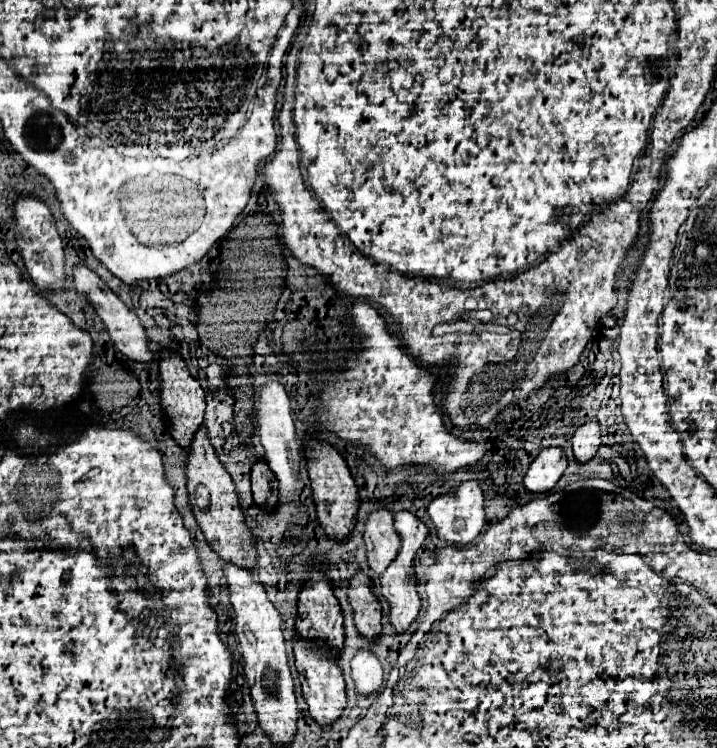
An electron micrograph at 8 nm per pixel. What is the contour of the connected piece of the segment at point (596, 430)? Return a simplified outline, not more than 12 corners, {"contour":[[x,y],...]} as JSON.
{"contour":[[598,420],[582,424],[572,450],[578,462],[588,462],[600,446]]}

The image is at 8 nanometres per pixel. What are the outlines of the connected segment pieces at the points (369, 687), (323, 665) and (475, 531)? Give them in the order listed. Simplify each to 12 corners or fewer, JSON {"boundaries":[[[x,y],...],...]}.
{"boundaries":[[[370,648],[352,658],[352,678],[360,694],[382,686],[382,664]],[[292,640],[310,716],[332,724],[346,708],[340,662]],[[480,480],[434,498],[438,538],[468,544],[484,526]]]}

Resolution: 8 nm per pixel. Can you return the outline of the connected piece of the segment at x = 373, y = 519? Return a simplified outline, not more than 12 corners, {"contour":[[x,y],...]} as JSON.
{"contour":[[374,510],[364,524],[368,564],[388,568],[400,548],[394,512]]}

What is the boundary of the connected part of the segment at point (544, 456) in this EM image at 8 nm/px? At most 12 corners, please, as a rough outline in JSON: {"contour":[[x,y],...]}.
{"contour":[[544,448],[530,464],[524,486],[548,492],[568,466],[562,448]]}

